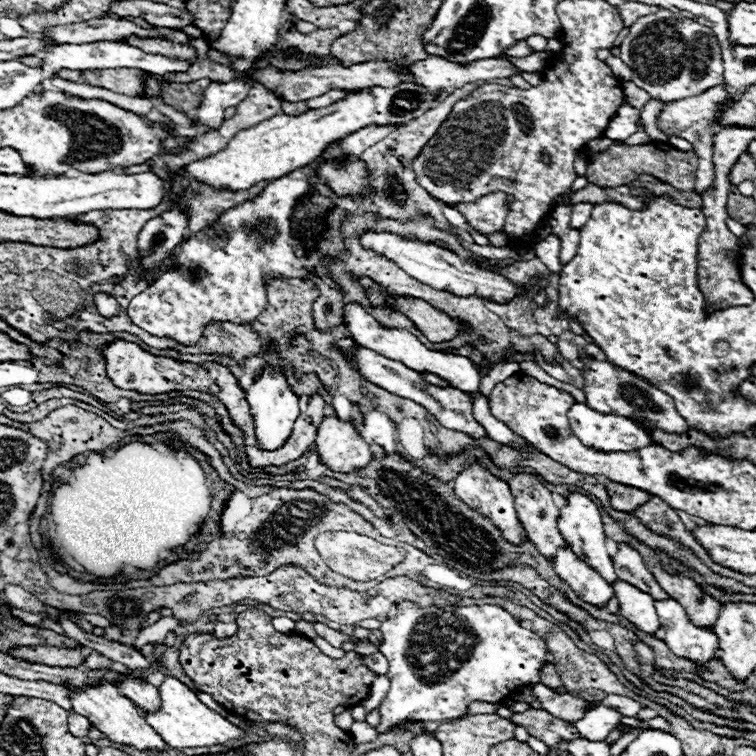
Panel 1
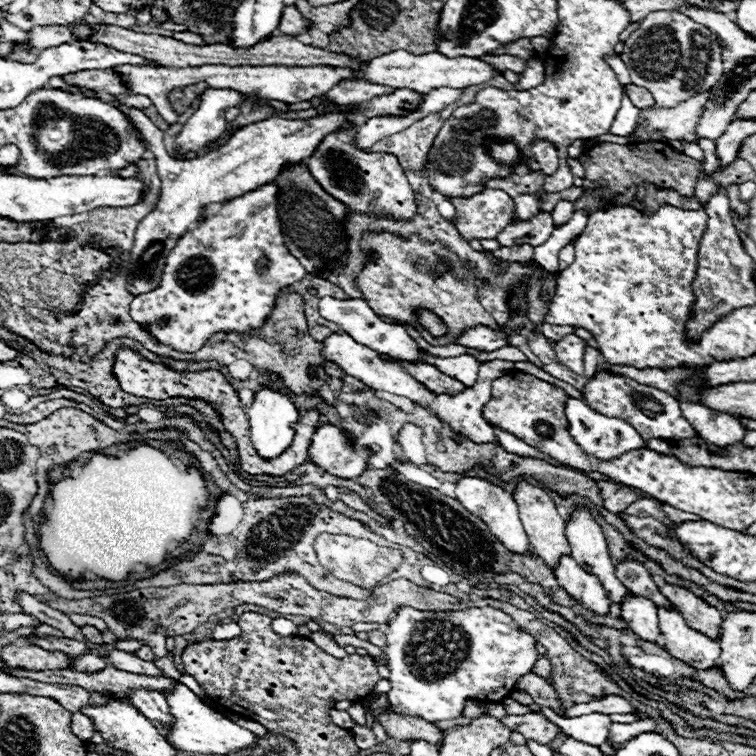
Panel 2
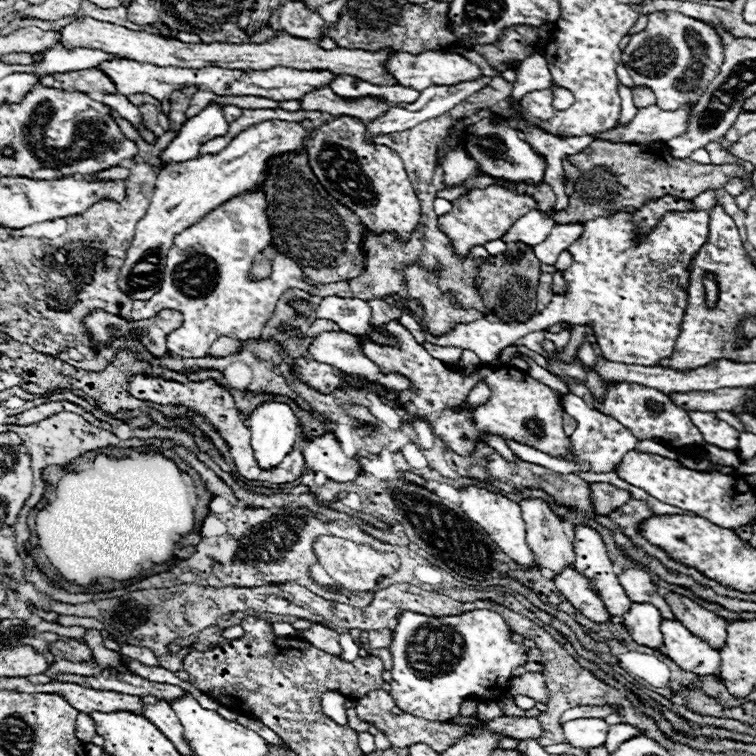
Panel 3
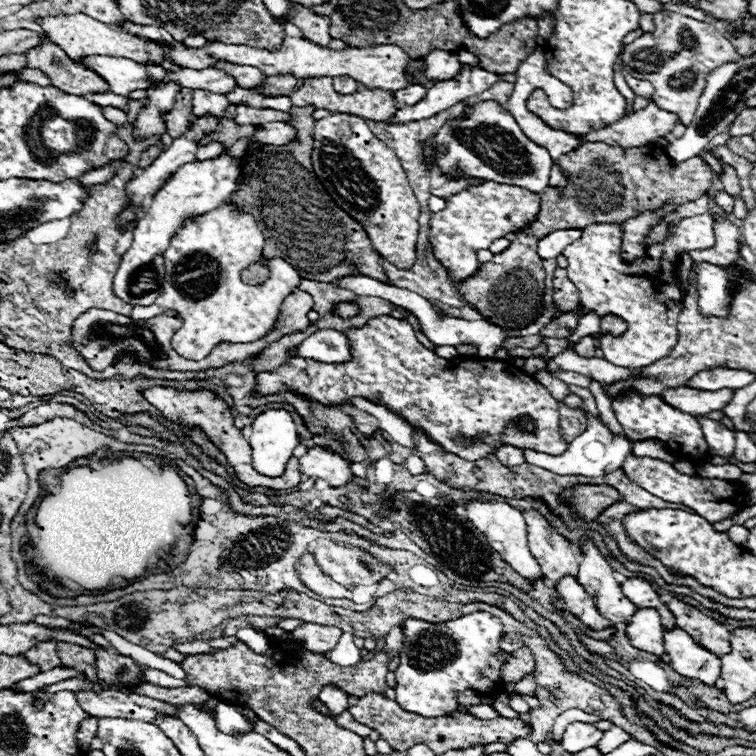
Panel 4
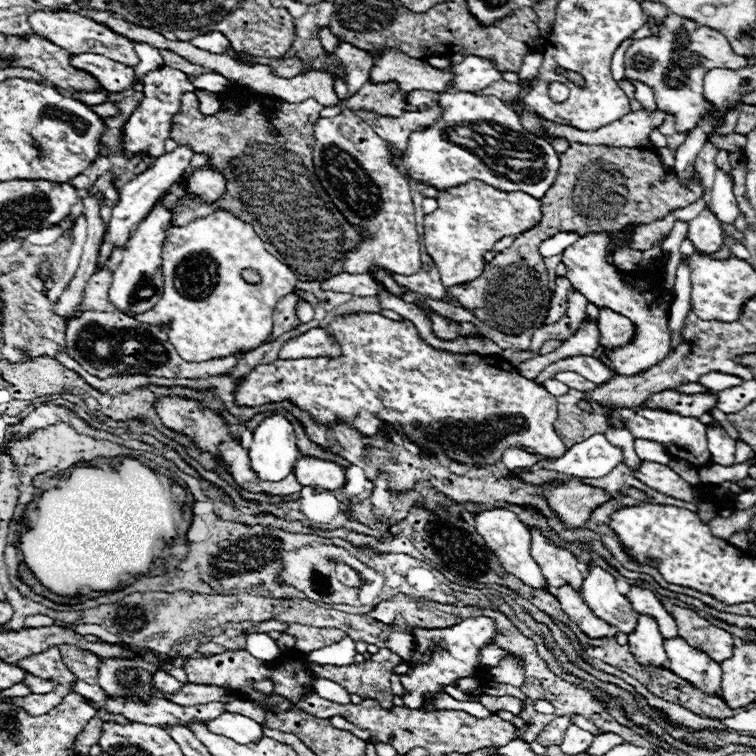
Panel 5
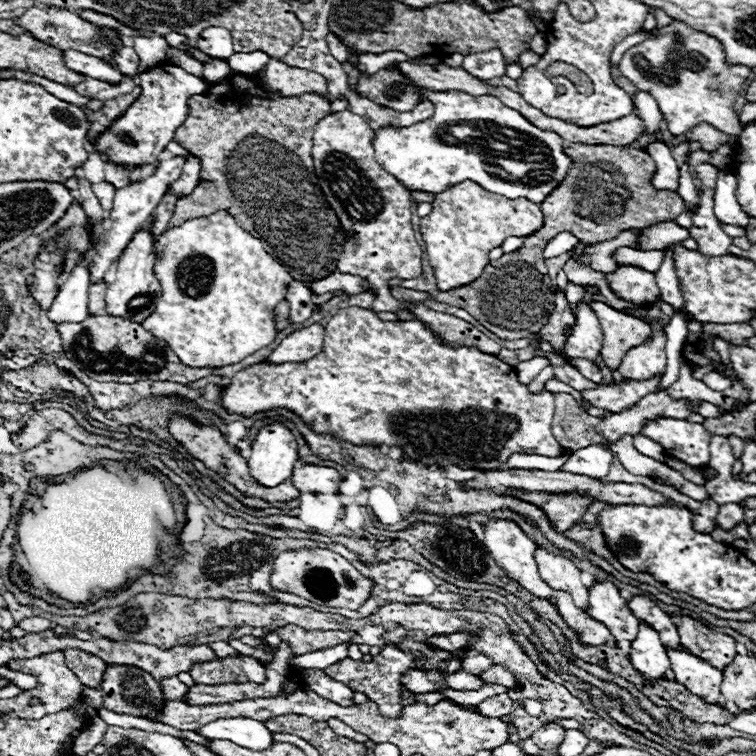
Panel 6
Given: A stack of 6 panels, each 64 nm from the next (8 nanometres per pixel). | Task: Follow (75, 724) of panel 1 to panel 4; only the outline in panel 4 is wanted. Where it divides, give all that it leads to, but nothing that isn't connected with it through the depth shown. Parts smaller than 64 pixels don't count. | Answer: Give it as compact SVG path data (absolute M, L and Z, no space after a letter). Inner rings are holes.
M89 716L83 720L77 732L77 740L80 742L80 750L86 750L92 742L92 738L96 738L98 728L98 720L96 717Z

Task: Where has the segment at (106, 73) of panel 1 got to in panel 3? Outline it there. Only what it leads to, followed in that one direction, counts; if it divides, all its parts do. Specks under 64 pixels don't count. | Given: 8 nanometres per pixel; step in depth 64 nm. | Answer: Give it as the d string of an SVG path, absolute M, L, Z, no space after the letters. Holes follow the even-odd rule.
M76 70L68 74L54 74L54 78L62 90L72 88L86 94L92 94L92 92L114 94L116 92L114 82L102 70Z

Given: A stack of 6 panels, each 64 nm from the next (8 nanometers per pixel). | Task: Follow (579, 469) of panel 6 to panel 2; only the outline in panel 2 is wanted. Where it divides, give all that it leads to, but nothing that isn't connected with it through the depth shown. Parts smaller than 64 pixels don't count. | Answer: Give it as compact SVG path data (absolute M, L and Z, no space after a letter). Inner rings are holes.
M570 398L568 404L566 404L566 416L568 416L568 422L570 422L572 438L576 438L576 442L582 446L582 450L586 454L592 454L596 458L610 460L610 458L616 458L624 452L646 446L644 438L640 438L640 434L636 432L636 428L632 424L624 422L622 418L610 418L610 416L604 416L600 412L594 412L592 408L586 406L584 400ZM494 428L494 436L498 438L500 446L502 446L504 450L512 452L512 454L520 454L520 456L534 456L534 458L544 458L544 460L548 460L542 452L538 452L536 448L528 446L524 440L516 438L514 434L510 434L510 432L502 430L502 428Z

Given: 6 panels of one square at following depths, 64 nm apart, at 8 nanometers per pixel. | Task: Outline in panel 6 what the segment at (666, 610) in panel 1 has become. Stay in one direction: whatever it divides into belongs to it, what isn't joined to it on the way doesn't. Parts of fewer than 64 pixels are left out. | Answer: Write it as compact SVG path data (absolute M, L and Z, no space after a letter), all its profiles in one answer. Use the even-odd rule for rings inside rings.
M684 646L668 650L670 668L674 678L688 686L688 690L706 702L718 702L720 684L722 684L722 670L714 668L706 660L690 654Z

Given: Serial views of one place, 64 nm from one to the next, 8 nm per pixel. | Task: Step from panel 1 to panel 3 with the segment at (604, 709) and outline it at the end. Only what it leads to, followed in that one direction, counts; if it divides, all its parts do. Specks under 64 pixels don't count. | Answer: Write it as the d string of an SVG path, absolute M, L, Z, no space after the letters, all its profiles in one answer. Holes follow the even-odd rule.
M578 718L562 724L566 742L580 748L596 748L606 742L608 724L602 718Z

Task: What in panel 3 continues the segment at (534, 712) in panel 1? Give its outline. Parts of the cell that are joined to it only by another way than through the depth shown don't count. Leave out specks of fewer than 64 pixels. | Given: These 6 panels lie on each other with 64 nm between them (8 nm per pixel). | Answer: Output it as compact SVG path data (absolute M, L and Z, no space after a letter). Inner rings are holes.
M500 716L496 720L486 722L486 726L490 730L496 732L504 732L510 738L534 738L538 740L542 736L542 726L538 722L538 718L518 718L518 716Z

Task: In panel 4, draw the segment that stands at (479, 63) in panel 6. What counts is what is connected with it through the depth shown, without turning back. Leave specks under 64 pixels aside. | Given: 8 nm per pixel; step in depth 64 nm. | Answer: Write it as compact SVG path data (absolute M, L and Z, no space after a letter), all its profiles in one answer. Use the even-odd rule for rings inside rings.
M466 66L464 74L456 76L452 82L438 82L436 86L428 88L426 96L416 104L416 106L402 106L396 110L396 114L388 120L392 124L408 124L414 120L430 118L440 114L442 110L452 108L454 104L484 92L490 88L498 76L494 72L476 68L476 66Z

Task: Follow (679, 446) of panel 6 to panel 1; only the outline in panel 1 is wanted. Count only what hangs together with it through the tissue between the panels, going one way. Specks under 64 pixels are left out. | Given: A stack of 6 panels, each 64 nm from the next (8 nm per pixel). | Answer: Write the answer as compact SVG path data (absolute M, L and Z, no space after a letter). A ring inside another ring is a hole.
M590 356L582 358L584 368L582 378L584 378L584 392L586 392L586 404L592 410L600 410L604 414L624 414L626 418L640 416L646 418L650 424L662 428L664 432L686 432L688 424L686 420L676 414L676 406L668 394L656 390L648 382L636 378L634 374L628 374L626 370L620 370L618 366L610 364L608 360L596 360Z

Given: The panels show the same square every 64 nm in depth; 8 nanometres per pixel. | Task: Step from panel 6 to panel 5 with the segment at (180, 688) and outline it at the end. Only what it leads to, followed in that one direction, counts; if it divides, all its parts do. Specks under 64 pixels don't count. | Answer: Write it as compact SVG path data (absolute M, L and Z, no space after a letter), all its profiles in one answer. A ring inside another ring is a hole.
M158 670L158 672L152 674L152 684L154 684L160 692L166 692L166 694L172 694L172 690L178 690L178 688L184 686L184 684L178 682L174 676L170 676L170 674L162 672L162 670Z

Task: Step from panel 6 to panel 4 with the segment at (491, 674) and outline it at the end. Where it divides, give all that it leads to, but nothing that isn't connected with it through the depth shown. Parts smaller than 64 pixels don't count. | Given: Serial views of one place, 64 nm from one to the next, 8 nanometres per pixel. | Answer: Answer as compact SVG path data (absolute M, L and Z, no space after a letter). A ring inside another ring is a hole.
M520 648L516 650L514 658L508 660L508 666L504 666L504 682L518 682L524 678L524 674L534 672L536 664L532 658L532 652L528 648Z

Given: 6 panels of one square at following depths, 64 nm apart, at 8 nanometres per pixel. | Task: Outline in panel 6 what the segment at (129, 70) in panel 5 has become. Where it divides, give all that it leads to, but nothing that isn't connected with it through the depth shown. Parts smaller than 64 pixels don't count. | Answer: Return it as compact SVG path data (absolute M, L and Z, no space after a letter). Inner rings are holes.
M66 50L64 52L64 62L70 70L76 70L78 74L102 80L106 84L120 84L122 78L124 78L124 74L118 68L112 68L102 58L82 54L82 52L76 52L76 50Z

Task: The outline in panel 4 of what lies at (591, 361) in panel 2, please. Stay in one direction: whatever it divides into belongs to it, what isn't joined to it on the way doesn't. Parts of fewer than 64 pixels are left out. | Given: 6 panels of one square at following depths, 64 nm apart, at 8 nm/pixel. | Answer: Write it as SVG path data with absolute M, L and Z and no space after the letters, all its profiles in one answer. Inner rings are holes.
M582 338L582 340L574 346L574 350L576 350L576 354L578 354L578 356L582 356L582 358L592 358L592 356L594 356L596 346L594 346L592 338Z

